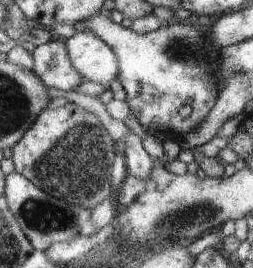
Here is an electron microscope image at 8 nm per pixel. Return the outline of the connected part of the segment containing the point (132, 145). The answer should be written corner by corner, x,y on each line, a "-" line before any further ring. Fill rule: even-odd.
132,131
126,132
126,147
124,163
126,164
128,176
138,177
138,179
150,179
154,173
156,160
150,158
142,145
142,137
133,134

